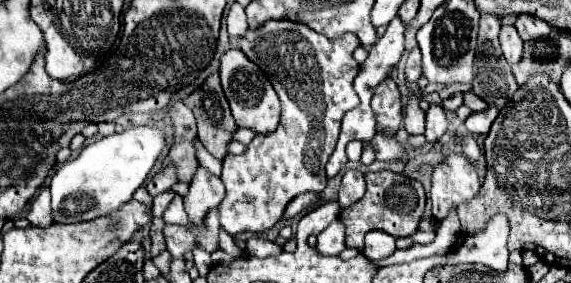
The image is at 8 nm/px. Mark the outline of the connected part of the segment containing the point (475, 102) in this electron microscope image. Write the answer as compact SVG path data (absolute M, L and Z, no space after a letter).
M468 91L463 95L463 104L469 107L472 112L484 111L488 108L488 104L482 101L478 96L474 95L472 91Z

